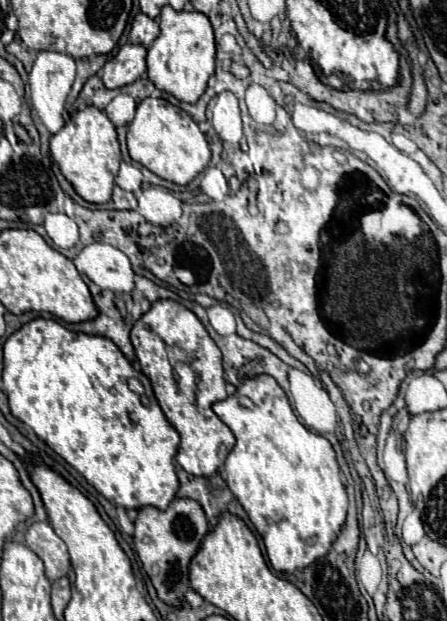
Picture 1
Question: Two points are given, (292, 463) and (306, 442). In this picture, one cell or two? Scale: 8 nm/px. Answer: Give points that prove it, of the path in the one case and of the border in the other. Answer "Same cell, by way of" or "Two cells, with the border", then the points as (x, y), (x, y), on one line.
Same cell, by way of (293, 453)

